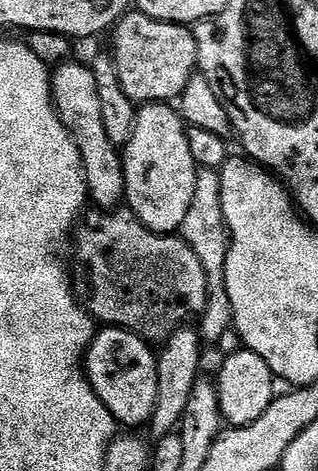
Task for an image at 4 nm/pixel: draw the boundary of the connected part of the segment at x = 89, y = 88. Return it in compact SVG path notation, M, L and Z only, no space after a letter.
M64 61L51 71L51 100L55 102L55 112L70 133L71 140L77 145L77 153L81 153L83 176L87 186L87 198L100 211L116 210L126 200L125 173L123 172L123 156L120 148L109 141L105 133L105 117L101 114L101 97L97 90L97 77L93 77L90 66L86 62Z

